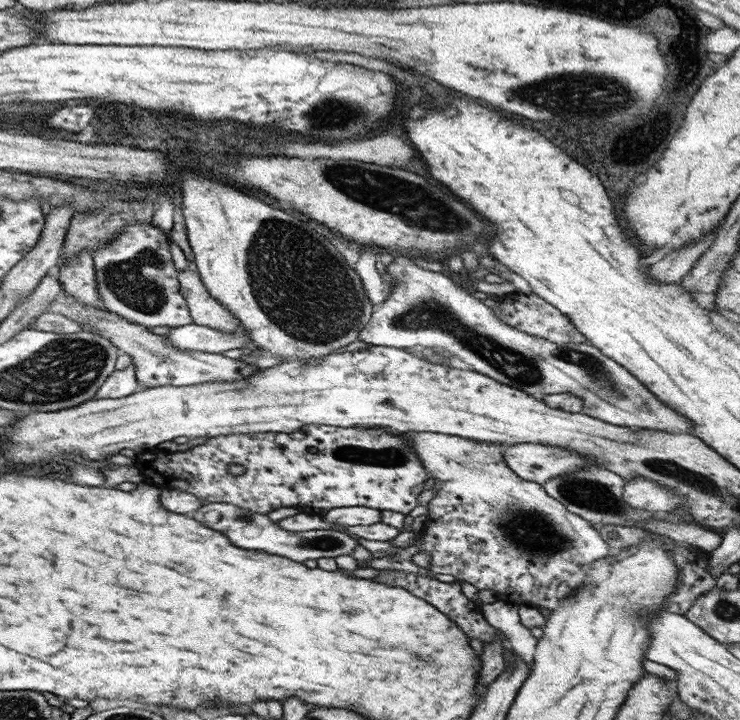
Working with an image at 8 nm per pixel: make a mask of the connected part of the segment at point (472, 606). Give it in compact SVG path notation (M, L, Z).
M391 569L378 570L380 573L377 577L371 578L372 581L383 583L387 586L396 586L407 590L420 598L421 600L427 601L431 606L434 606L440 613L443 613L449 622L456 624L457 628L462 630L462 633L468 638L468 642L477 638L483 645L489 642L494 636L497 630L492 628L485 622L483 616L481 616L481 611L478 603L474 603L471 599L467 599L461 590L459 589L459 582L452 579L437 577L431 579L429 574L426 575L413 575L412 573L405 573L404 571L397 571Z

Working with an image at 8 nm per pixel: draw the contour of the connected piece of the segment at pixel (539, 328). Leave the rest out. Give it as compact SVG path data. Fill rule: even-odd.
M511 293L503 295L497 300L497 306L492 311L493 314L509 326L523 331L525 334L542 338L548 342L556 344L581 344L586 343L586 338L577 332L571 321L554 306L539 298L536 294Z

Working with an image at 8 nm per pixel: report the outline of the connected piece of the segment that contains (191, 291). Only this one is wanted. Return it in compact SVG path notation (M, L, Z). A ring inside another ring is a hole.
M186 268L178 271L177 278L180 293L193 323L215 328L221 332L234 332L239 327L237 319L207 294L197 273Z

